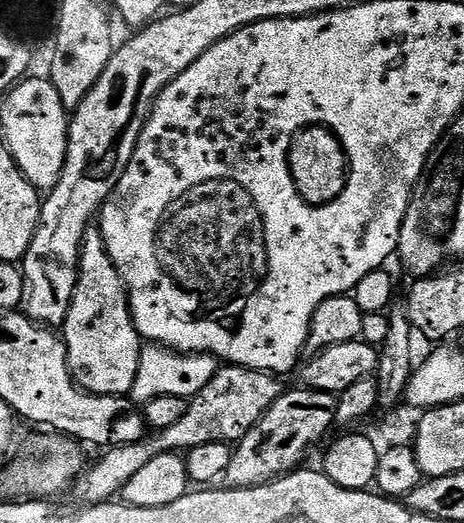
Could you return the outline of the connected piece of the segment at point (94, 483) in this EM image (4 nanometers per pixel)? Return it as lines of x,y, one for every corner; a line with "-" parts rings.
230,364
220,365
215,371
213,380
209,380
209,384
205,384
205,388
201,388
201,392
197,392
189,399
187,411
185,412
185,416
181,416
181,420
169,424
169,428
165,428
164,430
148,433
140,442
110,447
104,453
107,455
100,462
92,461
84,469
83,473
79,475
78,480
75,481
73,495
75,494
76,500
79,501
76,503
80,507
85,507
112,501
116,496
122,495
125,484
129,484
129,480
133,480
133,475
140,468
145,468
145,464
149,464
149,460
153,460
162,454
188,452
202,445
213,444
214,442
238,444
247,435
249,428
253,428
253,424
257,424
257,420
261,420
261,416
265,416
265,412
269,412
269,408
279,398
281,393
279,382
280,379
276,375
268,374
266,370
254,370
253,368

